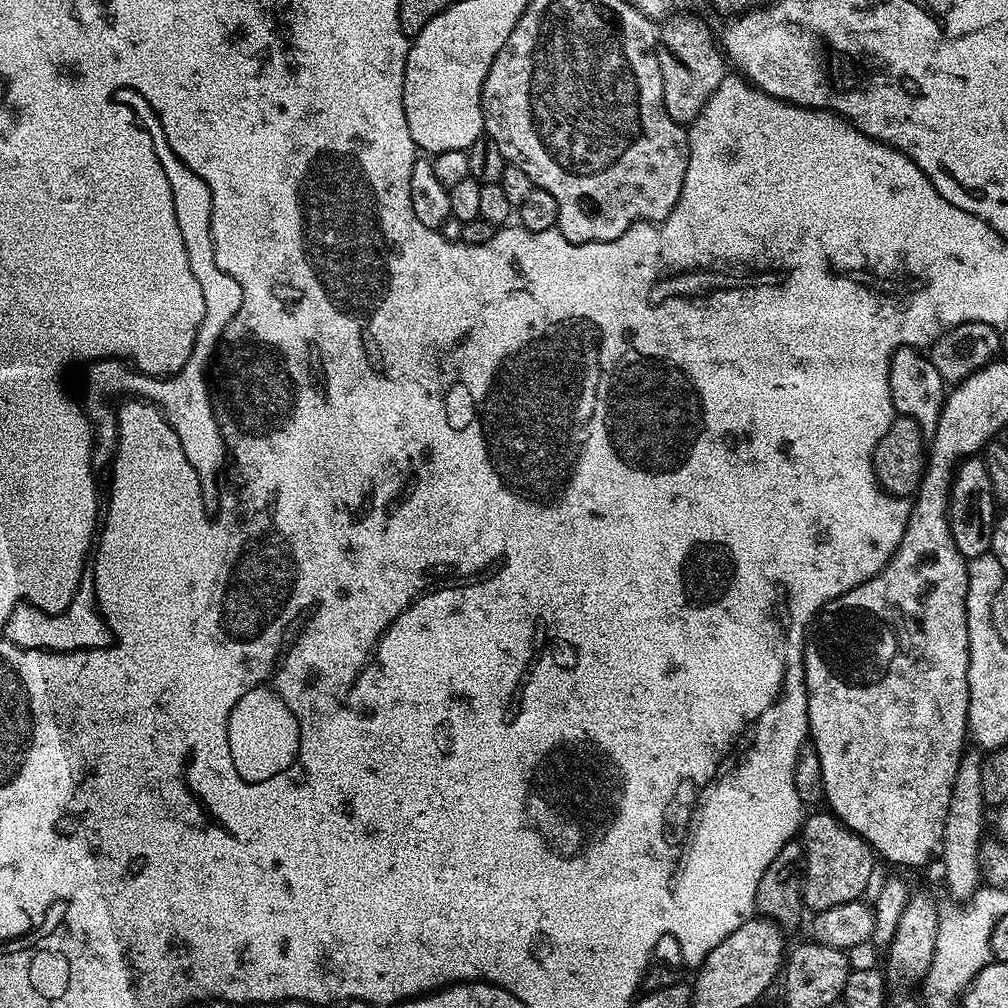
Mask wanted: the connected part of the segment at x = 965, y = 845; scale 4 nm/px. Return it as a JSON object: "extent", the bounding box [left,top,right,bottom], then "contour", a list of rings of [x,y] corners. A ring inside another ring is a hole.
{"extent":[939,750,986,902],"contour":[[[968,750],[960,757],[958,774],[950,790],[950,810],[946,810],[946,830],[939,847],[942,856],[944,852],[944,884],[957,902],[967,902],[982,884],[980,845],[986,834],[984,833],[986,805],[982,798],[980,773],[982,756],[979,751],[976,752]]]}

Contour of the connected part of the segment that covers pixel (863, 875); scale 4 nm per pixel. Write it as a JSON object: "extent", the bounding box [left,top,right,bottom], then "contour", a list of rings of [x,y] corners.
{"extent":[802,811,878,910],"contour":[[[823,811],[813,816],[811,813],[802,824],[804,903],[812,910],[842,906],[842,902],[861,899],[872,880],[872,871],[878,865],[871,846],[863,838],[851,832],[831,811]]]}

